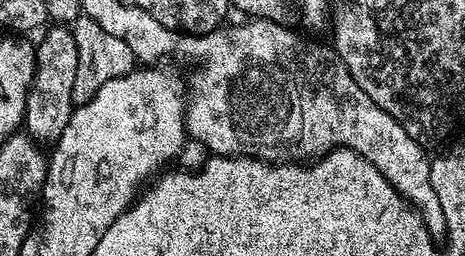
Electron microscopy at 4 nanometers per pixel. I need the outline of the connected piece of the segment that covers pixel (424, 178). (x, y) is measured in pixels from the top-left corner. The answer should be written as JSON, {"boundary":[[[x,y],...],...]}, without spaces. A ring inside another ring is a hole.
{"boundary":[[[252,18],[251,20],[244,20],[241,26],[232,26],[229,30],[221,29],[219,32],[208,32],[203,36],[197,37],[200,39],[193,44],[192,50],[196,54],[205,54],[204,71],[201,72],[200,79],[197,80],[196,87],[192,90],[192,98],[190,94],[186,102],[184,124],[187,133],[191,137],[193,134],[202,145],[209,146],[213,155],[259,158],[273,164],[283,162],[285,159],[315,160],[325,154],[329,154],[331,150],[341,148],[352,150],[358,156],[366,159],[367,162],[372,162],[374,168],[378,168],[378,172],[382,172],[382,176],[386,176],[386,180],[393,188],[419,210],[422,220],[434,240],[443,239],[448,232],[446,228],[446,212],[442,212],[442,204],[438,204],[438,196],[434,193],[434,184],[430,184],[432,163],[429,151],[421,146],[420,143],[414,141],[406,132],[406,128],[402,128],[402,124],[398,120],[394,120],[394,116],[390,116],[385,110],[378,108],[378,104],[374,104],[374,100],[370,100],[370,96],[366,96],[366,92],[362,92],[362,88],[358,88],[354,76],[350,76],[346,64],[339,58],[331,45],[323,46],[320,42],[307,42],[302,35],[295,34],[292,30],[287,30],[282,23],[283,21],[271,18]]]}

